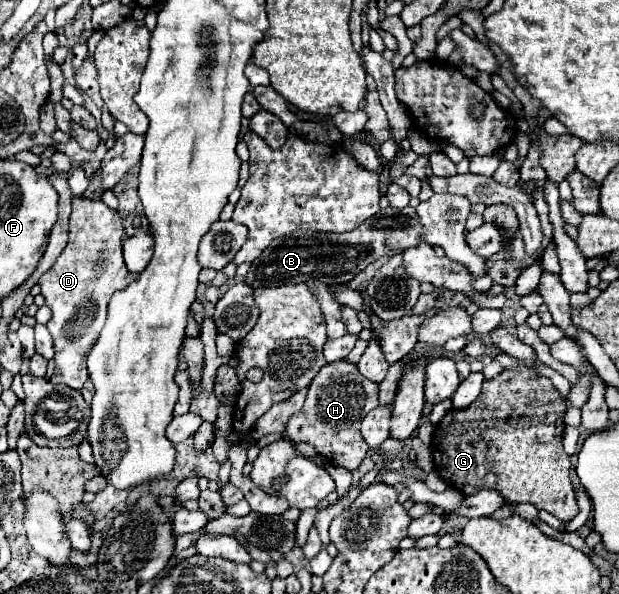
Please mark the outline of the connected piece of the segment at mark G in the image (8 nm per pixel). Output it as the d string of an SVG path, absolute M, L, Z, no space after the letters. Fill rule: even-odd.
M515 367L493 379L485 379L481 395L467 409L449 409L435 427L431 441L433 469L451 489L465 495L481 489L495 489L509 503L531 503L561 521L571 521L579 513L579 507L569 479L571 459L561 445L565 409L567 403L561 393L547 377L537 375L533 369Z

